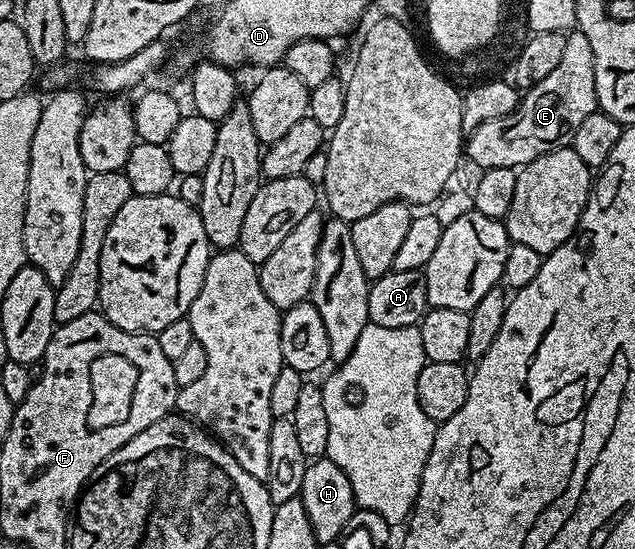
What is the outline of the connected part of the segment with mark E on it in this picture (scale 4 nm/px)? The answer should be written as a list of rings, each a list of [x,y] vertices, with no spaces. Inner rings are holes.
[[[573,31],[567,36],[567,47],[563,47],[559,67],[555,67],[547,79],[539,79],[539,83],[524,90],[514,113],[499,119],[487,119],[471,130],[464,142],[463,153],[481,171],[495,167],[520,170],[545,153],[566,148],[572,142],[579,123],[596,112],[595,63],[591,43],[587,43],[587,35]]]

